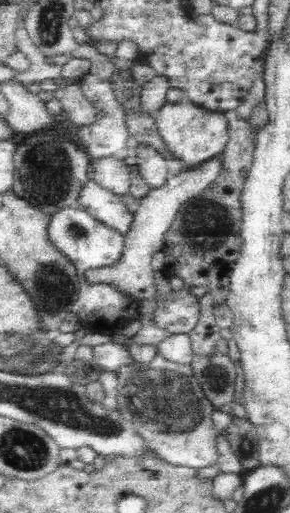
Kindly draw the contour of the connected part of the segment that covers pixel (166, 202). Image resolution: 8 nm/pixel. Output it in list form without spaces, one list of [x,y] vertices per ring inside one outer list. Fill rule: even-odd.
[[[216,155],[198,167],[167,176],[166,181],[160,187],[152,188],[144,197],[140,198],[140,205],[133,212],[130,229],[126,235],[123,235],[125,245],[122,257],[110,267],[90,269],[85,273],[86,280],[94,284],[106,284],[114,287],[121,295],[136,301],[155,299],[152,259],[158,251],[163,249],[166,233],[170,230],[180,206],[196,196],[198,192],[206,189],[215,175],[218,175],[220,168],[219,157]]]

